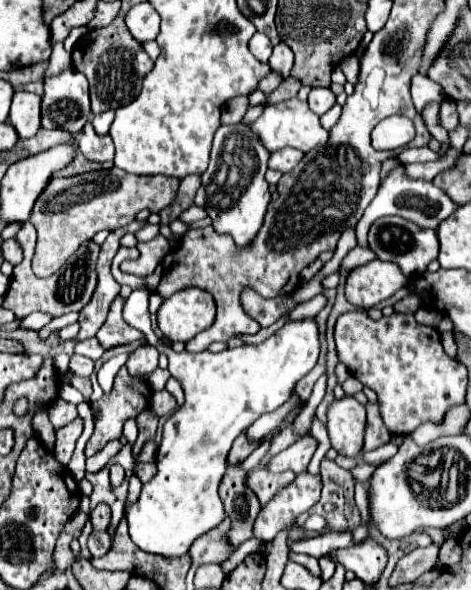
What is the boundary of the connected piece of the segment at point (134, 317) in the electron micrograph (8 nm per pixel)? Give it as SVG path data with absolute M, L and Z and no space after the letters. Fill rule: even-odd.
M133 290L133 294L125 300L123 306L123 318L127 320L129 326L141 330L147 336L147 344L159 350L159 354L165 354L169 358L169 372L173 378L179 380L183 392L185 392L185 404L169 416L163 428L163 440L157 450L155 462L157 462L157 476L143 484L141 496L135 504L131 504L125 510L125 518L129 524L129 536L135 542L137 548L149 554L159 554L165 558L177 558L187 554L189 546L207 530L215 528L223 516L223 504L217 494L219 480L223 478L227 468L227 454L231 450L233 440L243 434L259 416L273 412L281 404L285 404L295 390L295 384L309 374L309 370L315 366L317 356L319 356L319 336L317 336L317 324L313 318L301 320L301 322L287 322L281 330L277 330L271 338L265 342L251 346L235 346L227 348L219 354L213 352L201 352L201 354L191 354L187 350L175 352L171 344L163 342L161 338L155 336L151 330L151 320L149 320L149 292L147 290Z

